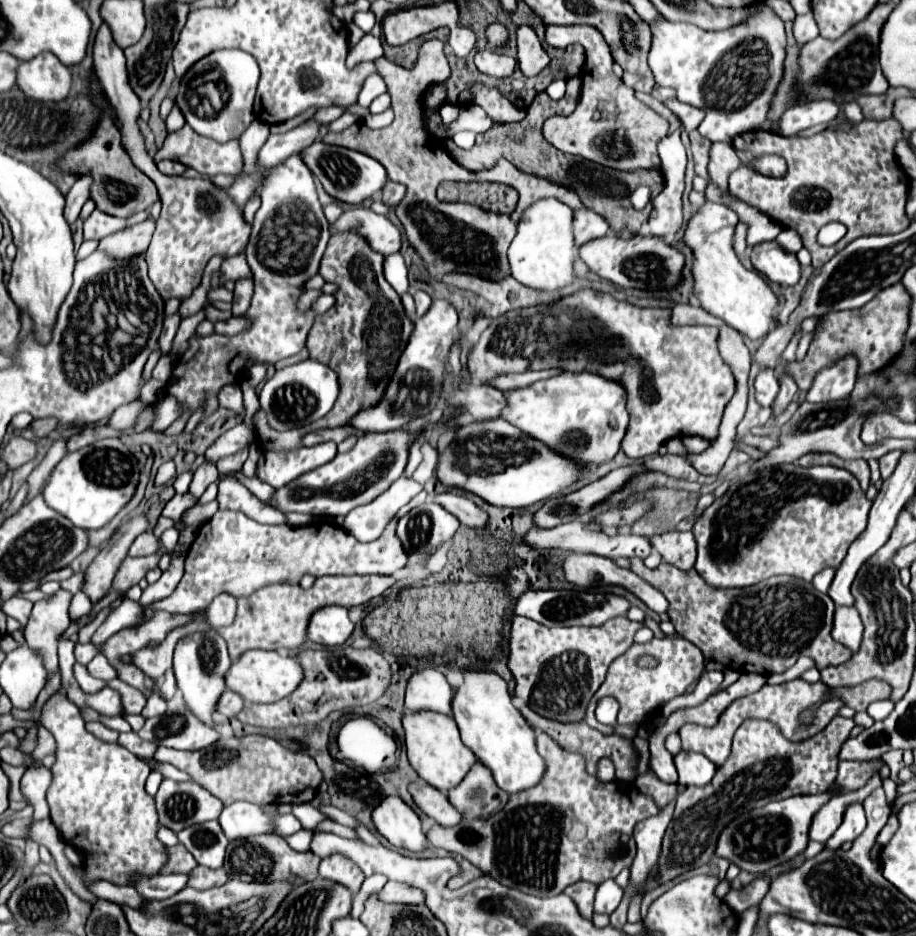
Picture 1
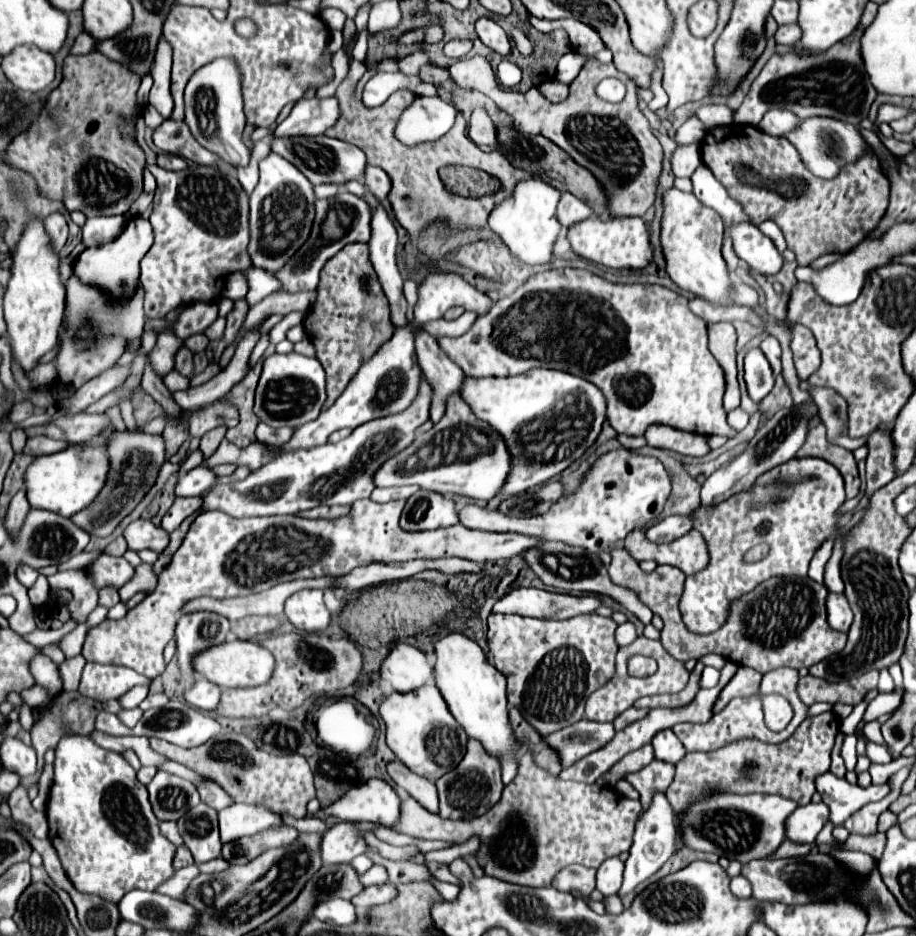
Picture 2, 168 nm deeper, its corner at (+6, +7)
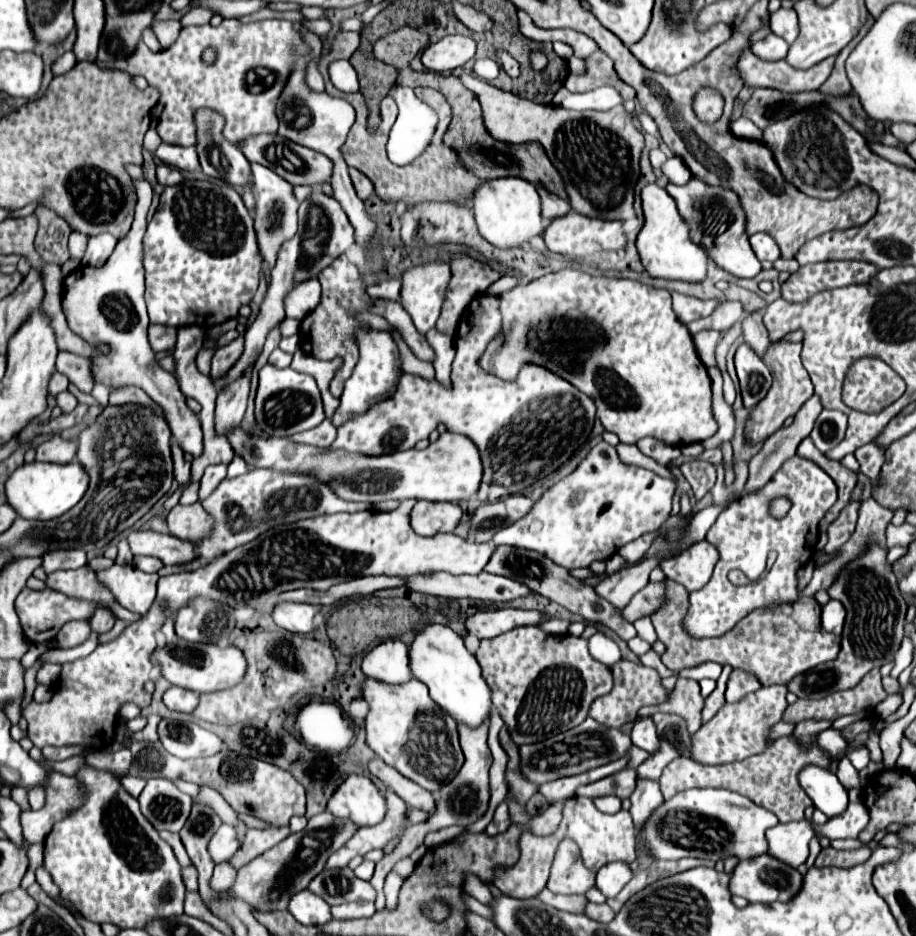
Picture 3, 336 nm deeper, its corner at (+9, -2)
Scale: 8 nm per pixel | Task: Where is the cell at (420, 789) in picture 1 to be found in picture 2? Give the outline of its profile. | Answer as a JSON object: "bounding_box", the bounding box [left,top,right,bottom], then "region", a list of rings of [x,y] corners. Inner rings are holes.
{"bounding_box":[387,761,439,813],"region":[[[393,761],[387,765],[387,771],[391,779],[403,787],[419,805],[423,805],[431,813],[439,813],[439,801],[437,801],[437,789],[435,783],[429,779],[423,779],[421,775],[415,775],[409,771],[403,763]]]}

